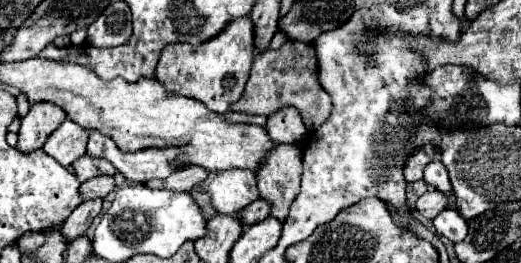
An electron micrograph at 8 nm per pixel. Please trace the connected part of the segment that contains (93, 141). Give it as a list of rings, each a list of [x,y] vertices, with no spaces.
[[[88,130],[88,156],[106,158],[126,180],[130,182],[150,182],[154,178],[168,178],[176,170],[188,166],[188,162],[178,162],[182,148],[144,148],[138,152],[122,152],[108,136],[98,130]]]

